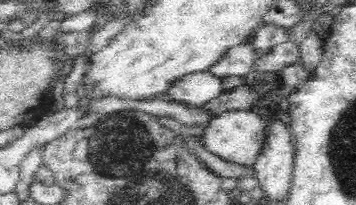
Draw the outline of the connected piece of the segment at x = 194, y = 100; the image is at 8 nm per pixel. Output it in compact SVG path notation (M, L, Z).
M205 71L181 77L175 83L171 83L162 94L169 102L202 107L224 91L221 79Z

